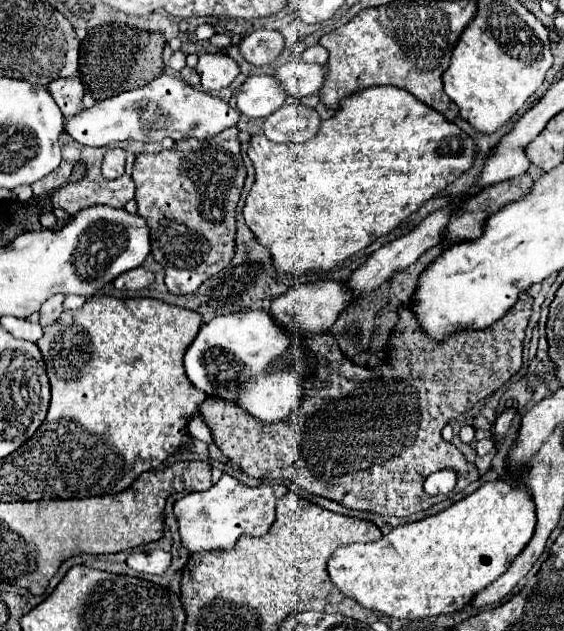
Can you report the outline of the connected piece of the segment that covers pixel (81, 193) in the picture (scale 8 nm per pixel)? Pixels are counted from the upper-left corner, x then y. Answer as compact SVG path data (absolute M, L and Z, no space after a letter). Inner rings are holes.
M65 131L61 133L59 137L59 145L61 145L61 153L63 153L63 161L61 165L51 171L47 177L39 179L37 183L33 183L33 193L35 197L49 197L51 199L51 205L53 209L63 209L67 211L71 217L77 215L81 209L85 207L91 207L91 205L109 205L109 207L125 207L125 203L129 199L135 197L135 189L133 189L133 179L131 179L131 163L133 163L133 157L137 153L145 153L145 151L163 151L163 149L173 149L175 141L173 139L163 139L159 143L147 143L147 145L139 145L139 143L111 143L111 145L105 145L105 147L79 147L79 143L75 143ZM115 147L121 147L125 149L127 153L127 165L125 165L125 173L123 177L119 179L105 179L101 175L101 161L103 161L103 155L109 151L109 149L115 149ZM83 161L87 165L87 173L81 181L71 181L71 171L75 167L75 163Z

